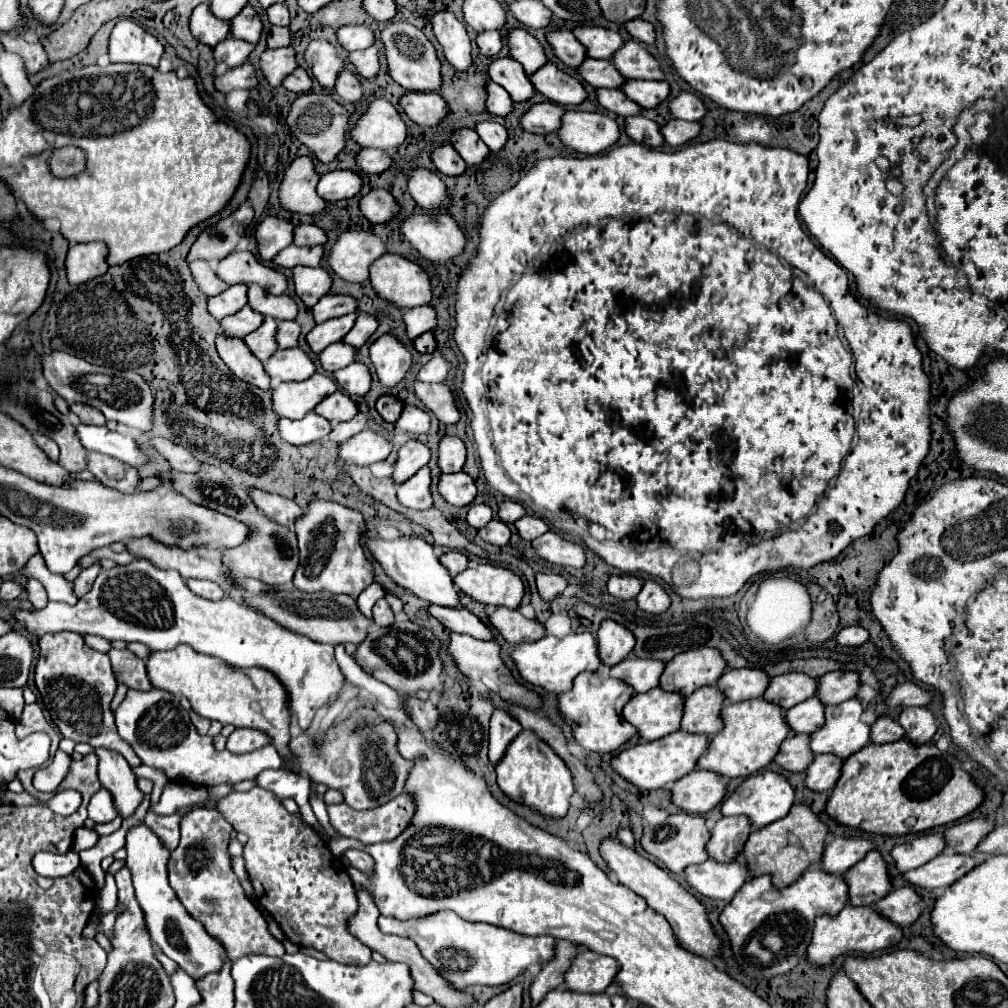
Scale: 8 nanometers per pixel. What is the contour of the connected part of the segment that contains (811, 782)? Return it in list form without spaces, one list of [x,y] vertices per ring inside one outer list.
[[[816,755],[814,761],[810,763],[810,767],[806,769],[806,777],[804,777],[804,785],[810,791],[822,793],[822,791],[832,791],[838,777],[840,777],[840,769],[842,763],[838,757],[832,755]]]

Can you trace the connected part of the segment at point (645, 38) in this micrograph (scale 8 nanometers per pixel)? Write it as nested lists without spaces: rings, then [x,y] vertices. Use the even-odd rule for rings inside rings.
[[[632,19],[628,23],[624,23],[626,31],[636,39],[636,41],[642,41],[642,43],[654,43],[654,27],[642,19]]]

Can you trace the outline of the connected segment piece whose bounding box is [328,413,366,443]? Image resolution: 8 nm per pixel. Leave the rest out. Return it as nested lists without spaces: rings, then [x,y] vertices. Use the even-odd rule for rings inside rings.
[[[358,413],[354,419],[350,419],[350,421],[344,421],[344,423],[336,423],[334,427],[332,427],[332,433],[328,435],[334,443],[344,443],[344,441],[348,441],[350,437],[354,437],[356,433],[360,433],[362,429],[366,427],[366,415],[362,415],[362,413]]]

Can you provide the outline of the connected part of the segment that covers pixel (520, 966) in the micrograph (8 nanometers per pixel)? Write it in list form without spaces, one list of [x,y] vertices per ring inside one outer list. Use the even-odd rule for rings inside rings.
[[[452,911],[432,913],[424,919],[400,921],[380,915],[378,925],[384,933],[394,933],[412,939],[422,957],[456,989],[470,985],[504,985],[518,973],[524,973],[532,963],[546,963],[554,953],[554,939],[548,935],[524,937],[508,929],[500,929],[488,923],[468,923]]]

